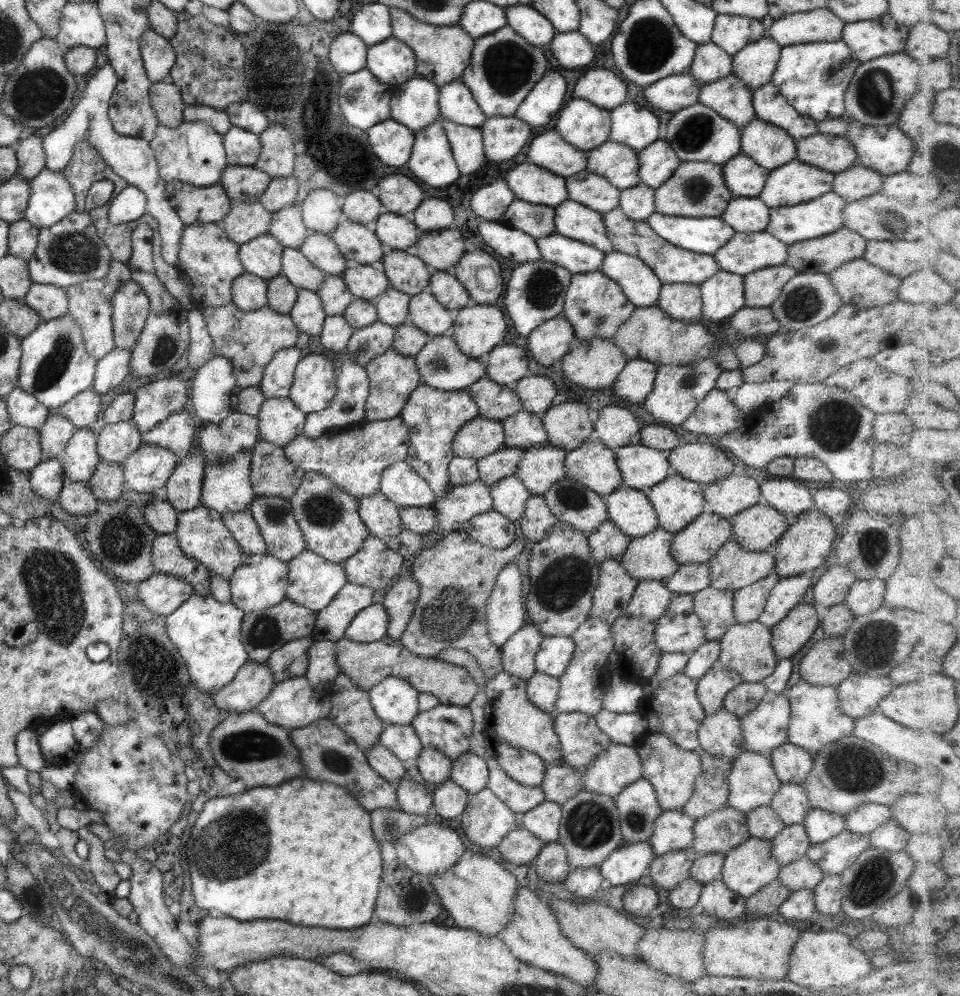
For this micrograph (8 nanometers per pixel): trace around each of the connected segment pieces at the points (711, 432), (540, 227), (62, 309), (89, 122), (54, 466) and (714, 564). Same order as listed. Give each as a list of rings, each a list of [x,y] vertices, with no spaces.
[[[713,388],[680,425],[689,433],[719,439],[737,428],[744,421],[744,417],[745,415],[727,400],[723,390]]]
[[[515,198],[503,213],[502,221],[531,238],[543,238],[554,233],[554,208]]]
[[[31,283],[22,302],[37,313],[41,322],[59,318],[67,313],[67,297],[64,289],[50,284]]]
[[[105,63],[102,67],[93,71],[91,75],[89,82],[85,84],[82,98],[75,104],[73,110],[59,126],[40,140],[45,155],[44,168],[51,172],[63,170],[71,158],[74,144],[87,141],[93,148],[96,148],[96,151],[104,160],[104,164],[107,164],[115,175],[120,176],[128,185],[134,186],[145,195],[146,213],[154,218],[158,224],[163,260],[174,266],[178,259],[179,239],[184,224],[179,220],[177,213],[171,208],[167,200],[164,191],[166,182],[161,180],[158,175],[153,151],[146,140],[120,135],[111,126],[107,111],[113,89],[117,84],[113,67],[109,63]]]
[[[60,458],[40,462],[28,471],[31,490],[47,500],[58,500],[64,478]]]
[[[732,539],[725,541],[706,565],[709,587],[732,592],[774,572],[774,558],[768,553],[747,552]]]

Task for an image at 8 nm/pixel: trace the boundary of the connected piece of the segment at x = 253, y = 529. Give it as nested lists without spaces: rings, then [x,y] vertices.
[[[247,511],[227,512],[221,515],[221,519],[245,555],[266,553],[266,544],[258,526]]]

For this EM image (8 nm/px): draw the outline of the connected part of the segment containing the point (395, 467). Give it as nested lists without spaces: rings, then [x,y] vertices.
[[[405,461],[394,462],[383,469],[378,492],[398,509],[433,506],[435,499],[428,484]]]

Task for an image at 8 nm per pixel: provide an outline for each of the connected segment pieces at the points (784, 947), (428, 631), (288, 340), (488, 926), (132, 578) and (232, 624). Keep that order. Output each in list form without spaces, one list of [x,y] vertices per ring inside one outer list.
[[[774,915],[767,918],[750,918],[741,926],[730,928],[711,928],[704,935],[702,961],[704,971],[711,976],[734,976],[735,978],[754,978],[755,980],[783,980],[788,971],[788,960],[801,932],[795,930],[795,924],[783,921]]]
[[[451,531],[435,546],[418,551],[408,564],[410,576],[417,582],[420,593],[412,617],[400,636],[401,646],[409,653],[423,658],[434,658],[446,648],[464,650],[473,656],[475,666],[478,665],[478,669],[483,671],[486,680],[501,672],[500,648],[489,640],[486,629],[486,598],[499,571],[506,564],[517,561],[527,547],[525,539],[513,539],[507,548],[487,548],[463,532]]]
[[[231,302],[218,307],[200,307],[200,311],[212,340],[212,353],[229,359],[235,386],[240,389],[258,386],[272,356],[279,349],[293,347],[298,337],[299,330],[290,316],[276,313],[267,306],[243,312]]]
[[[463,852],[459,861],[441,875],[429,877],[441,906],[448,913],[453,925],[485,936],[497,936],[511,917],[511,904],[517,888],[522,884],[518,875],[512,875],[499,862],[481,854]]]
[[[121,497],[115,501],[101,500],[95,511],[86,518],[84,537],[89,552],[104,566],[106,572],[111,572],[112,578],[131,582],[129,586],[134,586],[155,572],[150,552],[157,534],[145,525],[140,508],[129,505]]]
[[[192,593],[165,617],[166,635],[183,659],[190,684],[201,692],[217,692],[233,680],[239,667],[249,661],[240,637],[243,615],[244,612],[231,602],[221,604],[210,594],[199,596]]]

